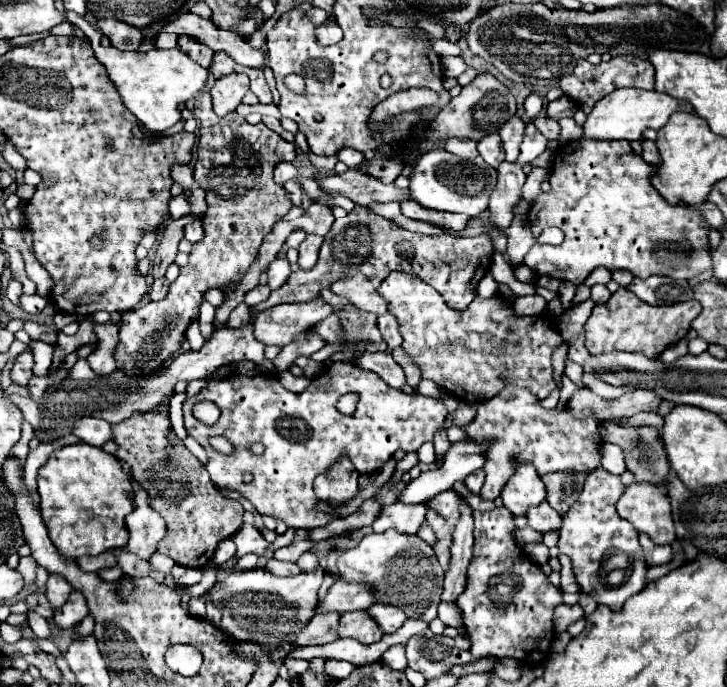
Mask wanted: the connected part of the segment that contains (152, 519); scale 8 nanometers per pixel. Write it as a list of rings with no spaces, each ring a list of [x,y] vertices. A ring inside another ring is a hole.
[[[130,475],[130,485],[132,485],[134,511],[126,517],[126,525],[130,531],[130,541],[126,549],[138,555],[140,559],[148,559],[156,551],[158,541],[166,535],[166,523],[150,507],[146,489],[132,475]]]

